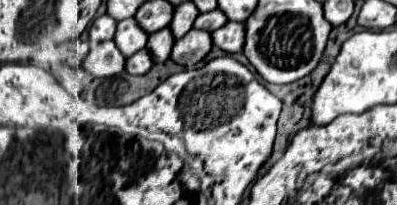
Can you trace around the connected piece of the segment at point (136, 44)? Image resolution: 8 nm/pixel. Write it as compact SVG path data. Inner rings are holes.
M123 19L117 23L117 31L115 31L113 41L119 47L119 51L125 57L129 57L147 45L147 37L149 35L137 25L135 19Z

